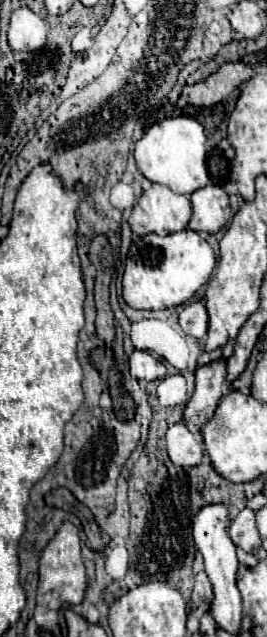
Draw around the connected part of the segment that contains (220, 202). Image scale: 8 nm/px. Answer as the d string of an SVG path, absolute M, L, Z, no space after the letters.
M209 184L191 194L193 216L189 228L199 234L215 234L219 232L227 220L231 218L229 196L218 184Z

